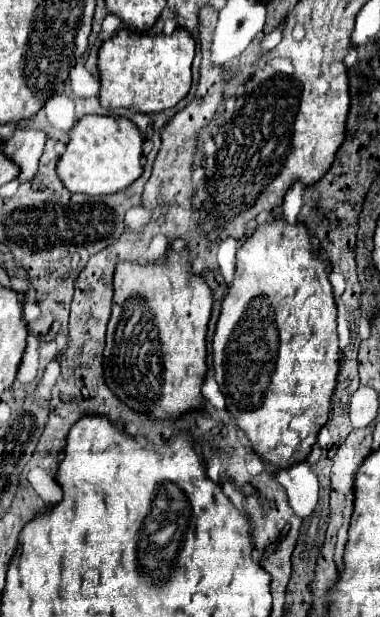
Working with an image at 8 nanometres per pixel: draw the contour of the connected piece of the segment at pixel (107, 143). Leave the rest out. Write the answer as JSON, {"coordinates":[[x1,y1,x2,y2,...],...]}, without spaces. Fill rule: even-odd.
{"coordinates":[[83,116,71,130,71,140,57,164,57,174,67,190,89,196,113,194,133,184,141,172,143,134,129,118,115,116]]}

